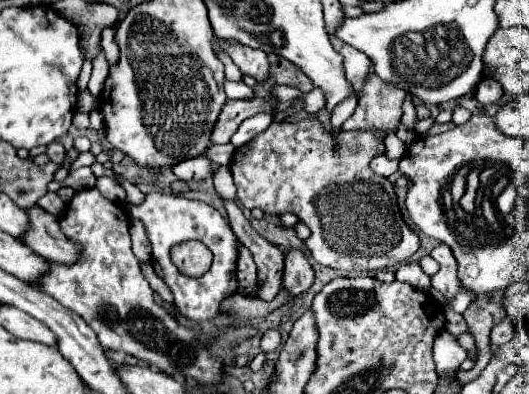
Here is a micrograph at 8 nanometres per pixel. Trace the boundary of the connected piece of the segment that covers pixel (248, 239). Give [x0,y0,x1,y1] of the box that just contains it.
[224,201,283,301]

